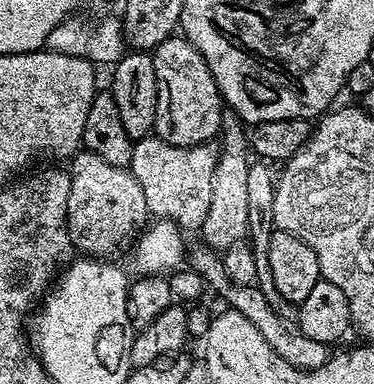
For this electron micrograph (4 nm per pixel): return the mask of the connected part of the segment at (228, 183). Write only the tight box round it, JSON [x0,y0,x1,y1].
[200,109,250,251]

